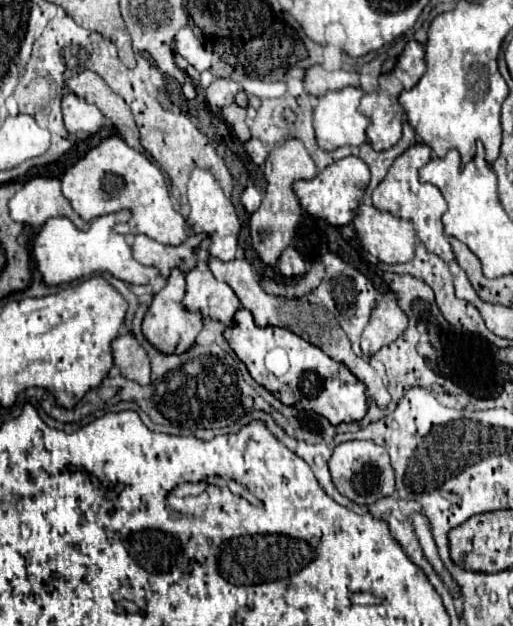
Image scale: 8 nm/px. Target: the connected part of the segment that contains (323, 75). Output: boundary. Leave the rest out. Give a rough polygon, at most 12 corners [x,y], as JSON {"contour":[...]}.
{"contour":[[322,65],[306,71],[304,87],[310,95],[328,89],[358,87],[356,71],[328,71]]}

